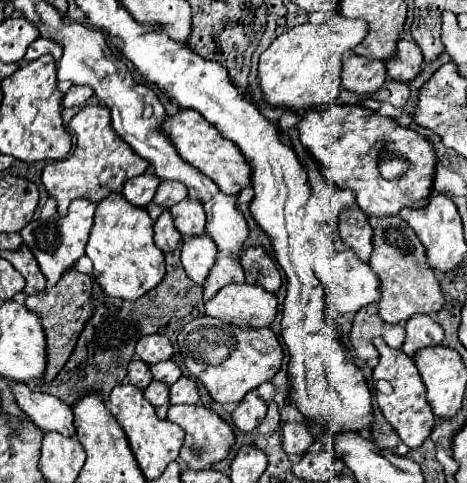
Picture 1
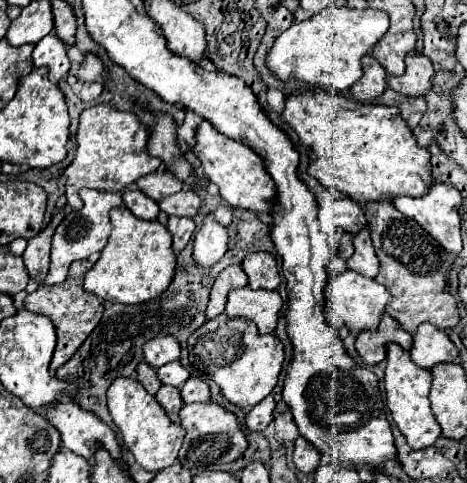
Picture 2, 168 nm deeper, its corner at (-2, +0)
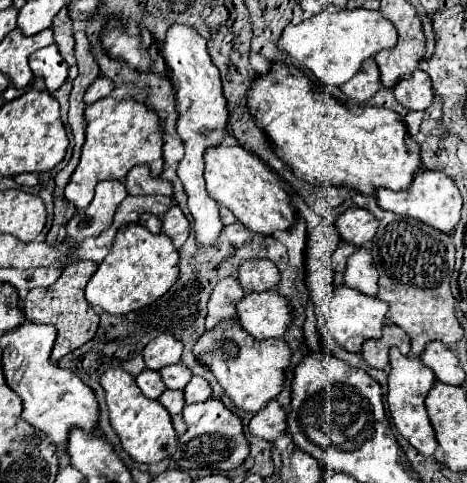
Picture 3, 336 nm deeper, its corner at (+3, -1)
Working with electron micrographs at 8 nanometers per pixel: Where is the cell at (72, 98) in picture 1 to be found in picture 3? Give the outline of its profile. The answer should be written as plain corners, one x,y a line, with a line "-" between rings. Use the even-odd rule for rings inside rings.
99,77
99,79
87,89
87,93
85,93
85,103
87,103
87,105
93,105
95,101
107,97
107,95
113,91
113,87
115,87
115,85
113,85
111,79

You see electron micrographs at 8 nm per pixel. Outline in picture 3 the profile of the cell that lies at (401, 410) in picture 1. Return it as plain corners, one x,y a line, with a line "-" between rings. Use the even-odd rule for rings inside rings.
395,347
391,349
391,371
389,371
389,393
387,393
389,413
391,413
391,419
397,431
425,457
437,451
435,433
431,431
431,423
429,423
427,409
425,409
425,397
429,389
433,387
433,383
435,383
435,373
429,367
419,363
419,359
415,357
401,355
399,349

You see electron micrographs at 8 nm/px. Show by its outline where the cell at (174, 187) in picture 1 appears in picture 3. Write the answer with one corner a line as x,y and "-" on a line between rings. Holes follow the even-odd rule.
147,165
133,167
125,177
125,187
129,195
165,195
169,197
173,193
173,185
169,181
151,177

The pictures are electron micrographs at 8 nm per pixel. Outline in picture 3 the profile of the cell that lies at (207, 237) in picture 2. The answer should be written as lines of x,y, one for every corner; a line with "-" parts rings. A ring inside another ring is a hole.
175,25
167,31
163,55
167,59
167,65
171,67
173,75
179,81
177,89
177,133
183,139
185,155
177,163
177,175
185,185
185,193
189,197
189,211
195,221
195,233
197,241
203,245
215,243
219,237
223,223
219,219
219,203
209,197
205,189
205,179
203,179
203,155
209,147
221,145
225,139
227,131
227,107
225,107
225,97
223,97
223,87
219,79
217,67
211,63
211,57
207,53
207,41
195,33
195,29
185,27
185,25

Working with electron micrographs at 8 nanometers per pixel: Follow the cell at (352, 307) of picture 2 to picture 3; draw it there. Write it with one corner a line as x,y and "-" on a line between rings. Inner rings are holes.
337,287
335,289
335,297
329,303
329,315
325,321
325,327
329,329
329,333
333,335
333,339
349,353
361,353
361,345
367,339
377,339
381,335
381,329
385,325
385,313
387,313
387,305
379,299
371,299
355,289
349,287

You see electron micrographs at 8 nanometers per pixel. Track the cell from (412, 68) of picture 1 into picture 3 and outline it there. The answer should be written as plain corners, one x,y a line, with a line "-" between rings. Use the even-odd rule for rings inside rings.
415,71
411,77
399,81
393,89
393,95
403,107
411,111
425,111
435,99
431,79
425,71

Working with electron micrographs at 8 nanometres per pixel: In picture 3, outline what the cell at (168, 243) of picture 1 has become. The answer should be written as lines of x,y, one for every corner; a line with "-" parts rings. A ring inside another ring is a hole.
173,205
173,207
163,215
163,233
173,239
173,243
175,243
177,249
179,249
179,247
185,243
185,239
189,237
189,221
185,219
183,211
181,211
177,205

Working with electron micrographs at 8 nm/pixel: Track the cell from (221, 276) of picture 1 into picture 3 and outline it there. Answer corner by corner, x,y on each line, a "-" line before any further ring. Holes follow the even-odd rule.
235,277
221,279
209,299
207,329
215,329
225,319
237,319
237,303
245,297
239,281

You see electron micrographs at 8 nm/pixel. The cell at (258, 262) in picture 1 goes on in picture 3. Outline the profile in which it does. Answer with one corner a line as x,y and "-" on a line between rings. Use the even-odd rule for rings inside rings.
253,259
243,263
243,267
239,267
239,275
237,275
241,287
245,293
261,293
267,289
277,287
281,275
279,269
265,259

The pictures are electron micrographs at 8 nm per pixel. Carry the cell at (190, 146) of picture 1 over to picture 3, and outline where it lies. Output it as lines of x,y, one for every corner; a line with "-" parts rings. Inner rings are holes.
233,145
233,147
213,147
207,151
205,159
205,181
209,195
227,209
249,229
259,235
273,235
275,231
287,231
293,227
297,209
289,191
285,191
281,179
273,173
273,169
257,155
249,153
247,149

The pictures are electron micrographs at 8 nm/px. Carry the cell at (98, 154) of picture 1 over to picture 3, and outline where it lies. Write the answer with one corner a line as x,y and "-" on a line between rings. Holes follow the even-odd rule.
113,97
99,99
85,109
87,139
83,145
83,157
65,187
65,197
75,203
77,209
85,209
93,199
93,189
103,179
125,179
135,165
149,165
151,175
159,177
163,171
163,129
159,117
147,105
135,99
117,101

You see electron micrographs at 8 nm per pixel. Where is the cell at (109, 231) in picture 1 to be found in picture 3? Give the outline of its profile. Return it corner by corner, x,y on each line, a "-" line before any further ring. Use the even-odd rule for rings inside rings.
143,215
141,225
123,227
115,237
111,253
101,261
95,275
85,287
85,297
91,307
99,307
111,315
125,315
143,309
163,297
179,277
179,253
173,241
161,233
161,221
155,215

